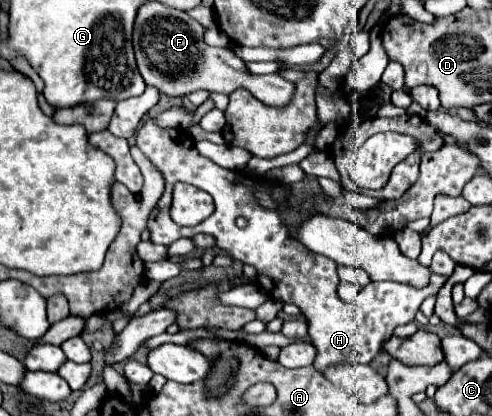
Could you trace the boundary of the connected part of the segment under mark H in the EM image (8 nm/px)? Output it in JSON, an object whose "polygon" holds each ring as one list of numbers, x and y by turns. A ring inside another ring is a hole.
{"polygon":[[148,119,138,129,136,145,166,181,166,189,148,217,150,241,168,247,182,237,194,237,198,233,214,235,222,251,242,263,250,263,256,269,258,285,268,291,270,299,294,303,300,307,308,323,310,343,318,351,314,367,320,373,338,363,370,363,384,349,384,343,392,337,392,331,398,325,412,323,420,303,428,295,436,295,446,281,446,277,442,275,432,275,430,285,424,289,414,289,392,281,368,283,364,289,360,289,358,299,354,303,344,303,336,293,340,283,338,265,332,263,328,257,316,255,304,245,300,245,298,225,286,223,286,215,292,207,290,195,284,197,284,203,278,209,260,207,258,199,254,199,252,187,248,183,236,183,238,179,234,179,234,171,212,163,208,157,202,157,184,131,172,127,162,129,156,125,156,119],[176,181,190,183,212,195,216,209,200,225,182,227,170,217,170,197],[236,217,246,217,248,227,240,229,234,223]]}

